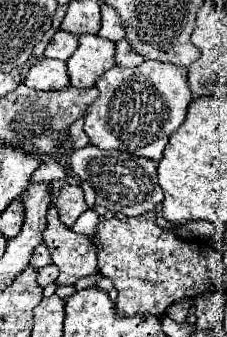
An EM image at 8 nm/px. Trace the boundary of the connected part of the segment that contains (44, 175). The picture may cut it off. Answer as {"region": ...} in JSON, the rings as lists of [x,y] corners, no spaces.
{"region":[[[51,159],[51,161],[45,161],[41,163],[41,167],[31,175],[29,179],[29,185],[31,183],[51,183],[55,179],[63,179],[67,173],[65,169],[57,163],[57,159]]]}

